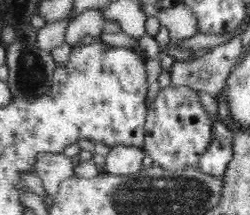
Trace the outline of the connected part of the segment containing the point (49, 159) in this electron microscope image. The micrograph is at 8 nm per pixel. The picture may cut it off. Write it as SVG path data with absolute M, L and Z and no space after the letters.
M44 152L35 157L35 171L41 177L46 194L58 192L59 183L73 175L72 160L63 153Z

